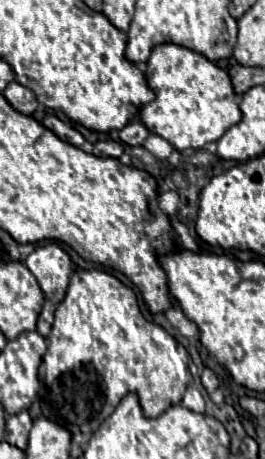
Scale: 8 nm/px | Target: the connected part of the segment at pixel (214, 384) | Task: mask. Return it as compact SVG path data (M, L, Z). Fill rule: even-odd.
M208 367L204 368L201 375L201 381L209 394L219 387L219 380L217 376Z

